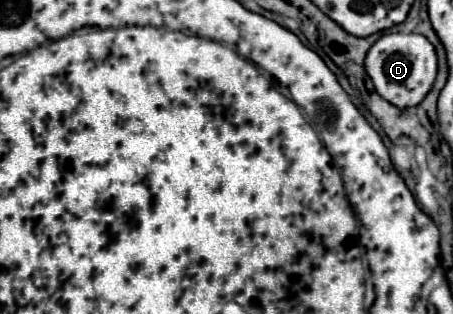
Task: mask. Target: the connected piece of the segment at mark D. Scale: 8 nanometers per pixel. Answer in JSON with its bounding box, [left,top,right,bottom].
[365,33,437,109]

